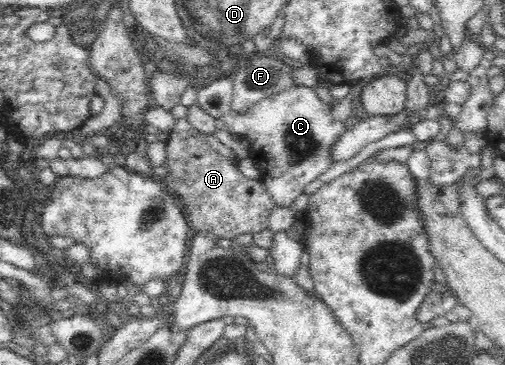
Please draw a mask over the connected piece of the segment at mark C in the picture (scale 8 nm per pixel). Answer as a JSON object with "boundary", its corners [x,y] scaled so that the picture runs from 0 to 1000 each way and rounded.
{"boundary":[[[612,236],[572,241],[554,258],[519,271],[499,288],[487,310],[461,310],[442,315],[428,332],[428,353],[473,370],[493,389],[493,425],[499,444],[515,468],[515,496],[535,529],[541,551],[552,567],[572,567],[596,532],[604,507],[624,496],[640,479],[659,447],[667,441],[657,427],[657,414],[671,381],[691,359],[699,332],[671,332],[657,315],[659,293],[632,268],[628,252]]]}

